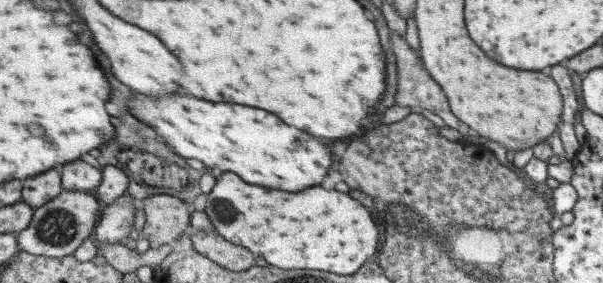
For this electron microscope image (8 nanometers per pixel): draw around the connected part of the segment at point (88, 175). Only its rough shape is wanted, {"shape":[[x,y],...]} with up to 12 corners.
{"shape":[[83,161],[61,169],[61,187],[95,189],[101,170]]}

